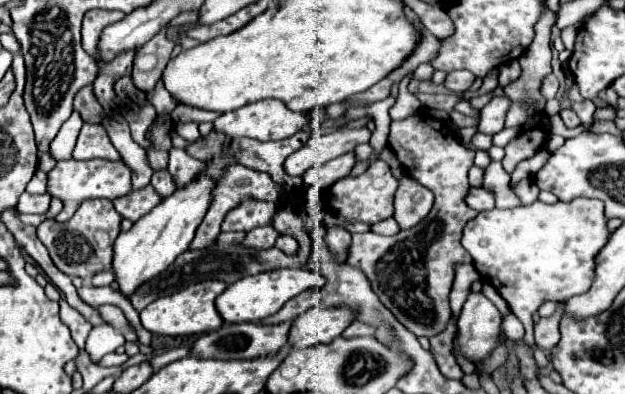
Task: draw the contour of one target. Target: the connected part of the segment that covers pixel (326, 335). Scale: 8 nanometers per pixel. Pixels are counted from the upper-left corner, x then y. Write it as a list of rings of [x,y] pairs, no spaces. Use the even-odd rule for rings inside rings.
[[[346,306],[310,308],[300,314],[290,330],[288,344],[294,348],[308,348],[318,342],[332,342],[354,322],[354,310]]]

